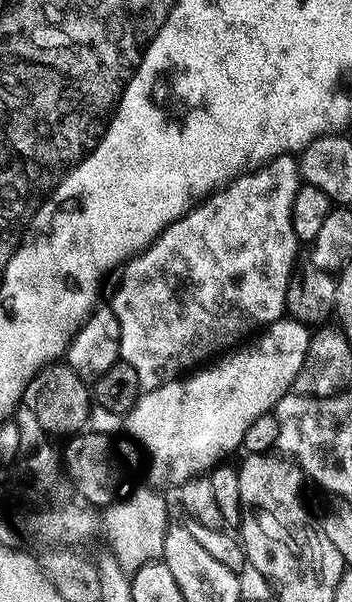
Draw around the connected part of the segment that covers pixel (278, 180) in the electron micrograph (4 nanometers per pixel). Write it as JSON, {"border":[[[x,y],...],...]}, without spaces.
{"border":[[[287,155],[278,157],[275,161],[269,161],[261,169],[256,169],[253,173],[243,173],[230,184],[224,185],[221,189],[211,193],[209,197],[195,205],[189,213],[185,213],[181,219],[173,221],[141,255],[131,257],[126,262],[121,270],[121,273],[123,272],[122,282],[119,283],[118,290],[114,293],[112,306],[120,325],[119,351],[121,360],[128,362],[135,369],[136,375],[140,375],[143,390],[155,389],[169,381],[177,381],[187,371],[233,350],[235,346],[249,338],[246,337],[249,333],[255,332],[254,334],[257,334],[269,327],[272,322],[283,320],[286,312],[288,283],[295,276],[294,260],[297,259],[298,248],[300,248],[298,236],[292,227],[292,203],[296,199],[299,184],[300,174],[297,156]]]}

